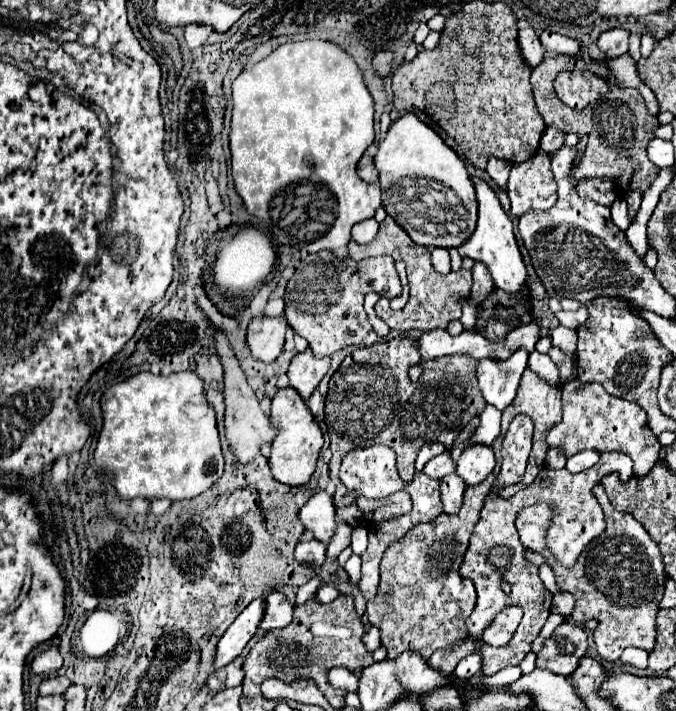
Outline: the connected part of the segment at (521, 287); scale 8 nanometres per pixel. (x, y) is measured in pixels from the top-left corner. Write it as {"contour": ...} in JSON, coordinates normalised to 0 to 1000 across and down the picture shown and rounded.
{"contour":[[[701,252],[701,263],[704,263],[704,274],[707,274],[707,319],[701,325],[701,331],[683,345],[678,347],[680,361],[692,361],[698,367],[710,367],[722,376],[734,406],[749,409],[751,415],[766,415],[772,426],[787,429],[787,409],[781,398],[781,381],[778,373],[772,367],[772,359],[766,353],[763,336],[760,336],[760,325],[757,325],[757,311],[754,305],[743,297],[743,288],[734,277],[734,271],[725,266],[722,257],[716,257],[713,252]]]}

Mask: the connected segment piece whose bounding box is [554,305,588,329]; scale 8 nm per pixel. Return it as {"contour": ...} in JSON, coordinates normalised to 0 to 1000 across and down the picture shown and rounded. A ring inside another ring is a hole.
{"contour":[[[861,429],[855,437],[825,437],[825,440],[820,440],[820,446],[828,451],[828,457],[843,460],[843,463],[855,463],[870,449],[870,437]]]}

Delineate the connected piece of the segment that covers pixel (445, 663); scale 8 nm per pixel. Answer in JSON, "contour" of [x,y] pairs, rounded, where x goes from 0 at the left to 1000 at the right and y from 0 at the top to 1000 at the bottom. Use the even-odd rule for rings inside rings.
{"contour":[[[692,893],[692,899],[686,904],[675,904],[675,910],[657,910],[651,916],[645,916],[636,927],[633,927],[633,935],[636,938],[645,938],[651,941],[657,949],[666,949],[672,947],[675,941],[675,932],[680,932],[680,927],[686,927],[689,921],[701,918],[707,910],[704,910],[704,899],[698,899]]]}

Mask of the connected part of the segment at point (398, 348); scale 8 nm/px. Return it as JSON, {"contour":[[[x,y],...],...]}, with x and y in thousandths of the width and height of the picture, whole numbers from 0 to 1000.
{"contour":[[[583,474],[577,480],[559,480],[547,488],[536,488],[512,499],[500,522],[491,527],[482,556],[482,598],[488,606],[488,648],[503,648],[503,637],[515,637],[521,629],[568,623],[577,626],[589,640],[589,665],[601,679],[612,671],[612,648],[618,629],[627,623],[654,623],[660,634],[669,632],[675,612],[719,572],[710,544],[704,539],[704,505],[695,499],[666,499],[651,505],[624,508],[627,525],[618,539],[604,533],[601,519],[609,508],[621,508],[621,494],[615,488],[618,474]]]}

